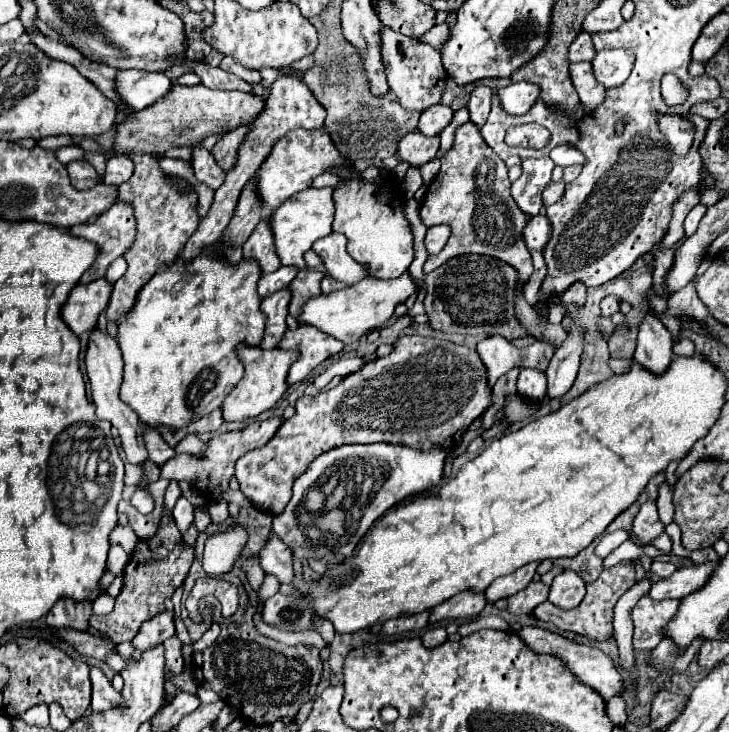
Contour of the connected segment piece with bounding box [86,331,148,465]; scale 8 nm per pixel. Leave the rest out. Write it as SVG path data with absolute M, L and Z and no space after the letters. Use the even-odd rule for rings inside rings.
M92 331L88 351L86 351L86 373L92 385L92 401L96 405L96 417L102 421L110 421L122 439L122 449L124 449L124 461L126 463L142 463L148 459L144 441L142 441L142 431L144 425L140 425L138 415L120 399L120 383L122 383L122 353L118 343L108 335L100 331Z

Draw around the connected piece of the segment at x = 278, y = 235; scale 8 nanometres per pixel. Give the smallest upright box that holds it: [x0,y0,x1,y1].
[270,187,334,269]

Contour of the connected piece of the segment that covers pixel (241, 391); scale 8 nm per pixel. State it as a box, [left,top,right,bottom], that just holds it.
[222,345,296,421]

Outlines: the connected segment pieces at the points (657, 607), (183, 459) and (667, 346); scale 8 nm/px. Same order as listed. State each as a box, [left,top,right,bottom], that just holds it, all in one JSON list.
[[632,595,680,651],[160,417,284,495],[634,309,672,373]]

